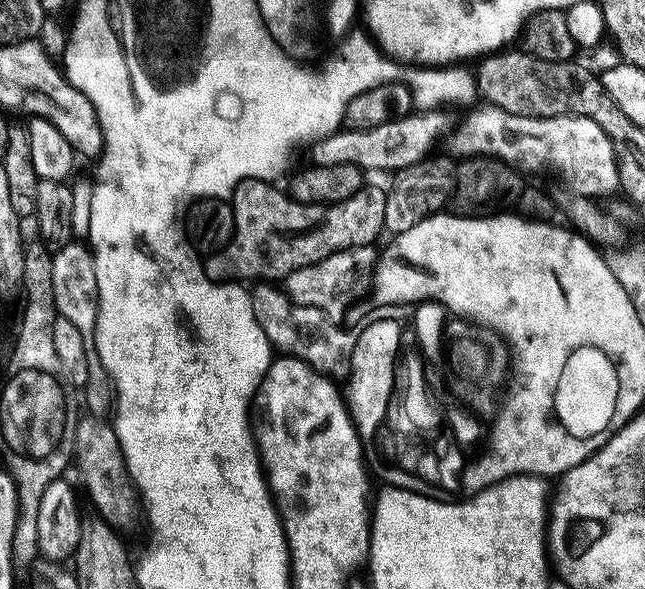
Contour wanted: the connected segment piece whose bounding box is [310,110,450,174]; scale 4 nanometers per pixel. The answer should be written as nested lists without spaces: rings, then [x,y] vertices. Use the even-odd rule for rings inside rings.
[[[444,110],[416,112],[403,116],[401,120],[391,120],[382,126],[374,126],[370,130],[349,128],[333,132],[325,140],[318,140],[311,145],[312,158],[310,160],[312,164],[353,164],[369,173],[372,171],[392,174],[425,159],[432,142],[439,138],[440,132],[444,130],[446,132],[449,129],[448,116],[449,113]]]

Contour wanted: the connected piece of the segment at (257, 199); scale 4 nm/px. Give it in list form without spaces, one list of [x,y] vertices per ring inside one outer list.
[[[243,180],[230,197],[236,213],[236,233],[232,241],[219,252],[213,252],[203,261],[204,272],[217,282],[280,282],[294,270],[322,262],[335,252],[375,245],[384,232],[387,191],[382,187],[365,186],[350,198],[337,204],[300,204],[287,191],[279,192],[275,183],[266,180]]]

